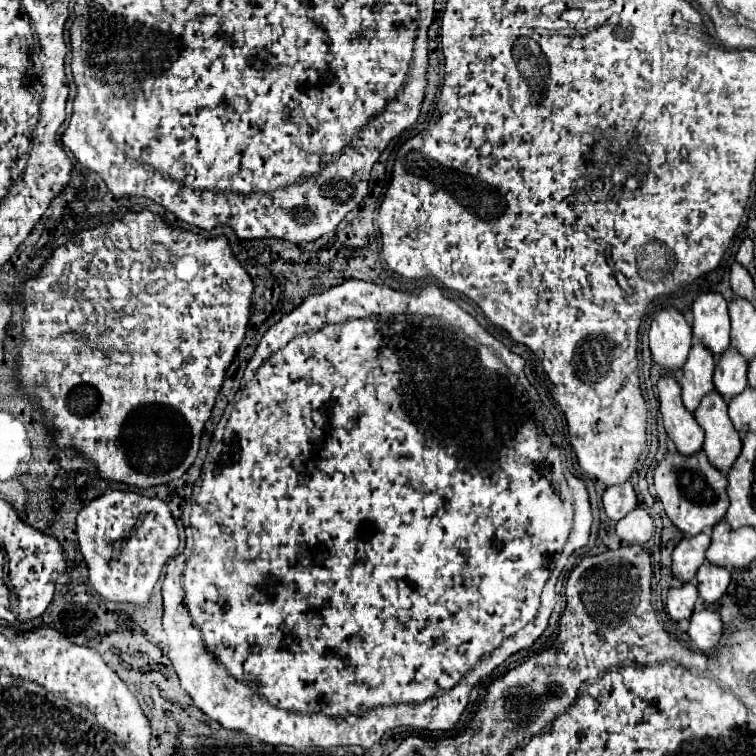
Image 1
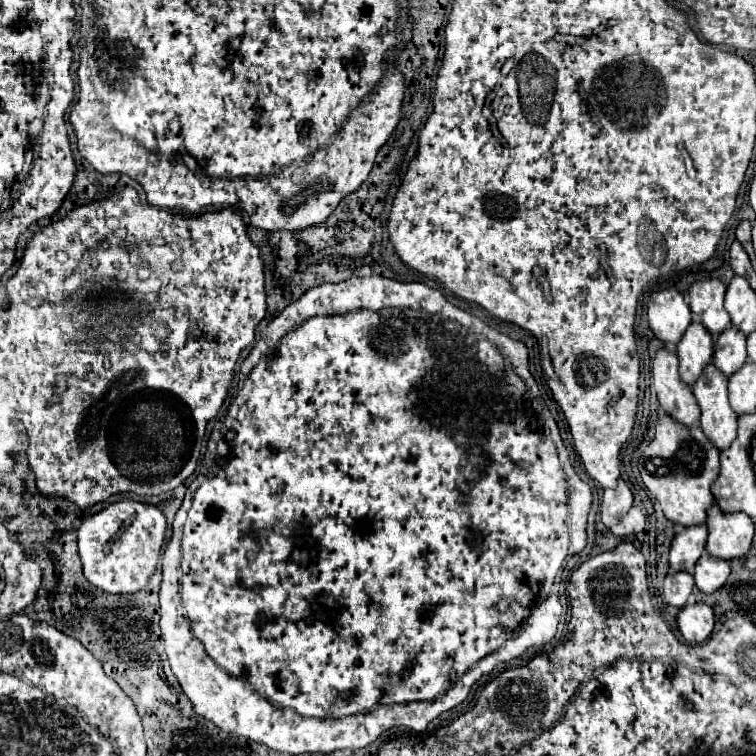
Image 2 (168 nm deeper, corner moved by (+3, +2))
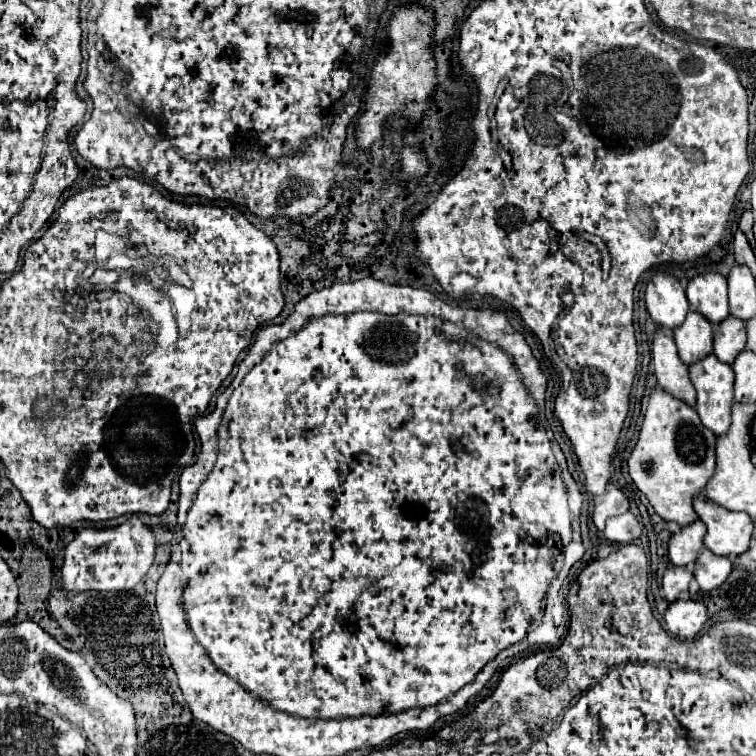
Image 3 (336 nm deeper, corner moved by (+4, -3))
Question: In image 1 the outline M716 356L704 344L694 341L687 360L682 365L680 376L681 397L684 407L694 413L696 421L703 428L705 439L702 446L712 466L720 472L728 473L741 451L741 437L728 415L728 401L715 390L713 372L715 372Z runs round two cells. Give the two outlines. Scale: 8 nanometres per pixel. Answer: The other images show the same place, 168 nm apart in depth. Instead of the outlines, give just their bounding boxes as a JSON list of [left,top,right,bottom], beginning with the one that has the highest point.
[[680,341,716,412],[693,389,742,473]]

